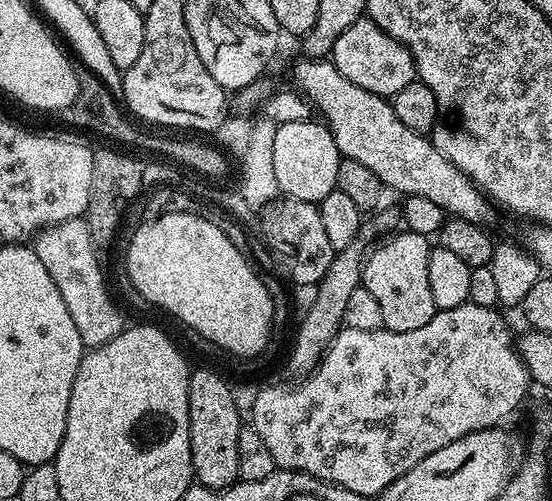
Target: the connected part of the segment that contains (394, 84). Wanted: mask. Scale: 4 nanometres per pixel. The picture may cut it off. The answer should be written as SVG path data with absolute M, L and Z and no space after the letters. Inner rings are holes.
M369 18L353 21L337 41L333 41L329 61L345 77L345 81L353 81L353 85L361 85L369 93L377 93L384 97L393 97L405 89L405 85L416 82L415 59L401 41L389 37L385 29L381 29Z

